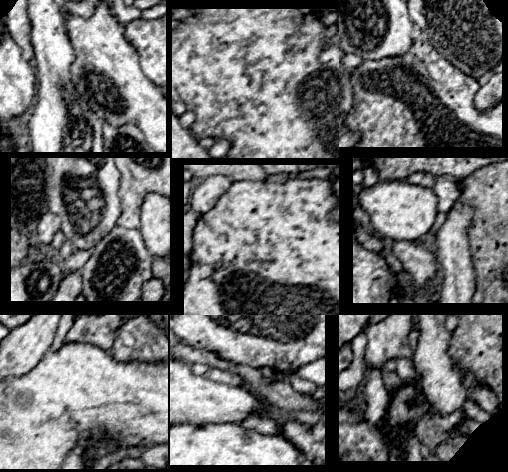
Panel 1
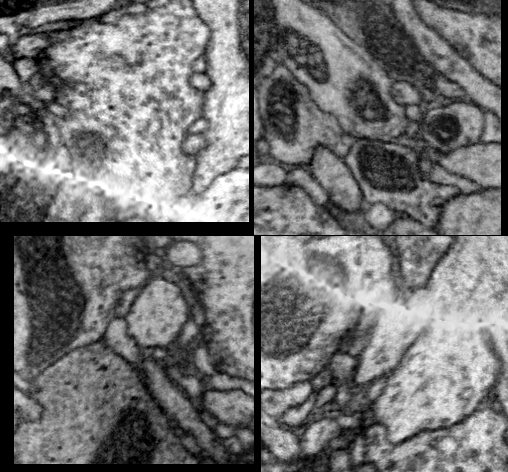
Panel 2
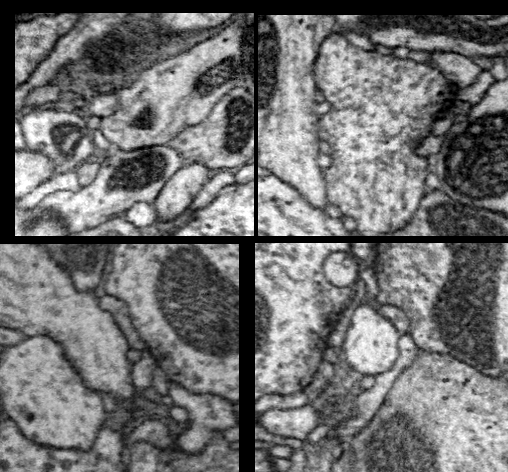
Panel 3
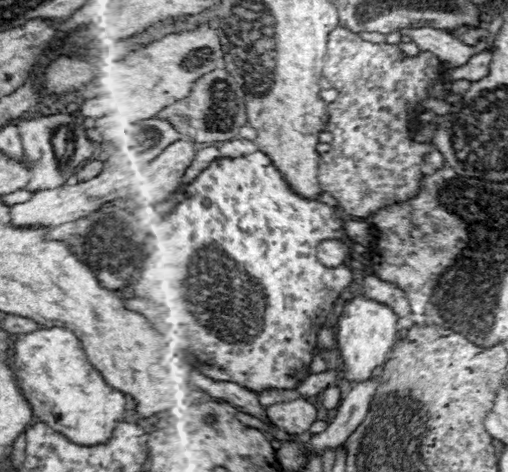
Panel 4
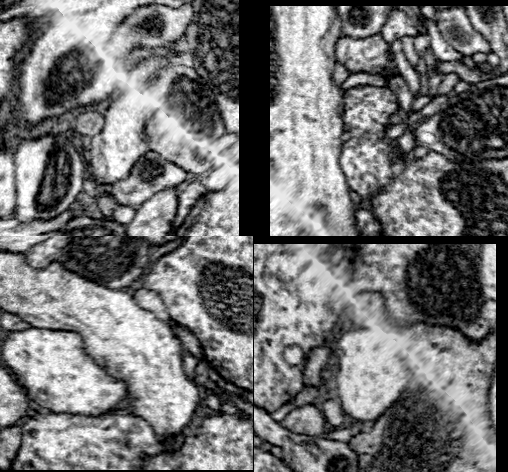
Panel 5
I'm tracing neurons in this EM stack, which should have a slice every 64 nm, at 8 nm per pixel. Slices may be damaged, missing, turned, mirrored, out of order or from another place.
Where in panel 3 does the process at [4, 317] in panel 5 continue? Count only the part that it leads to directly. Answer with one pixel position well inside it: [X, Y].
[3, 336]

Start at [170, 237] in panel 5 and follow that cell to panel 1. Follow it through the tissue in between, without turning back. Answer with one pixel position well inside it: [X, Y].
[158, 230]

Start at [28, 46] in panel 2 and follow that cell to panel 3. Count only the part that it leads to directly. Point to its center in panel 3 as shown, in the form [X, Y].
[462, 72]

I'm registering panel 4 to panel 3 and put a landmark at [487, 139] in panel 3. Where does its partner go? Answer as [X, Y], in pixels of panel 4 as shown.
[493, 122]

